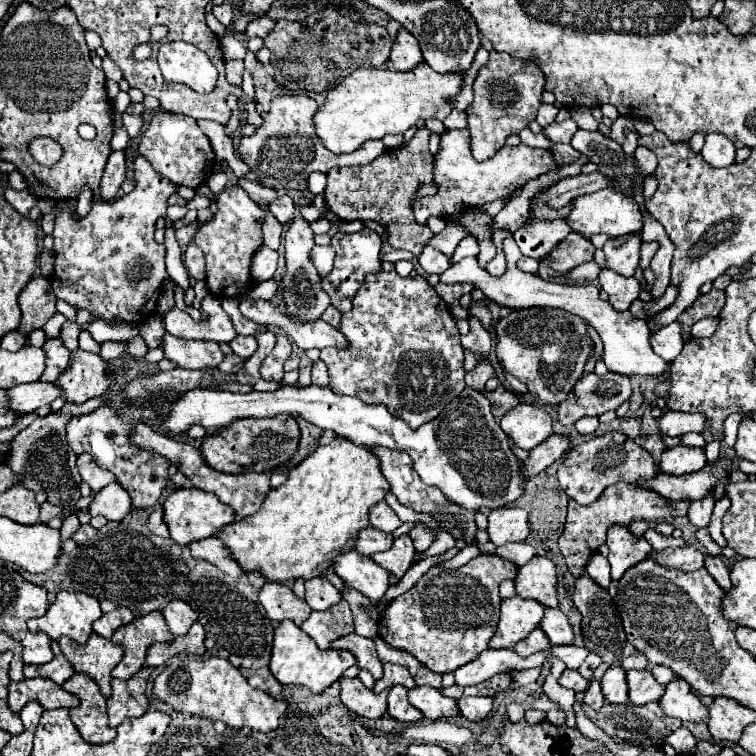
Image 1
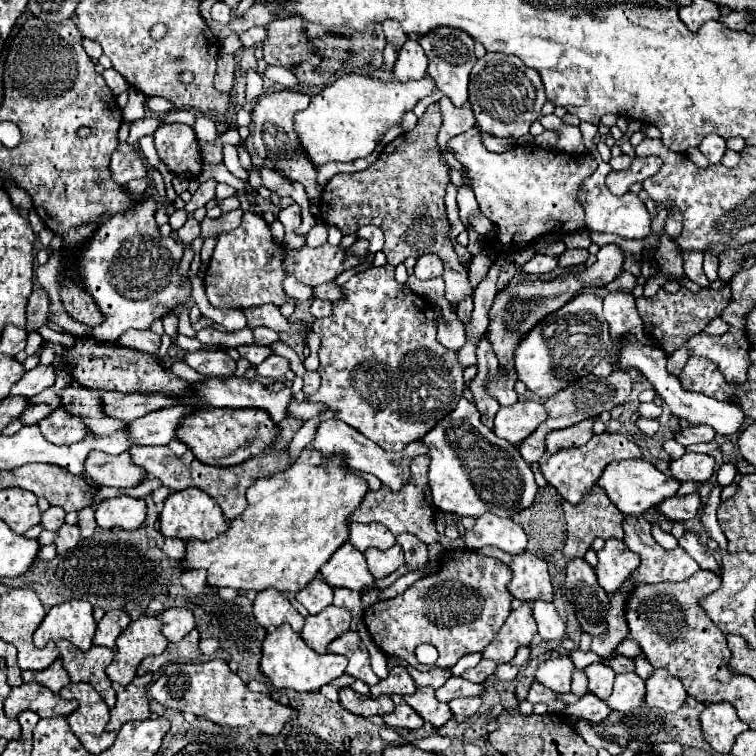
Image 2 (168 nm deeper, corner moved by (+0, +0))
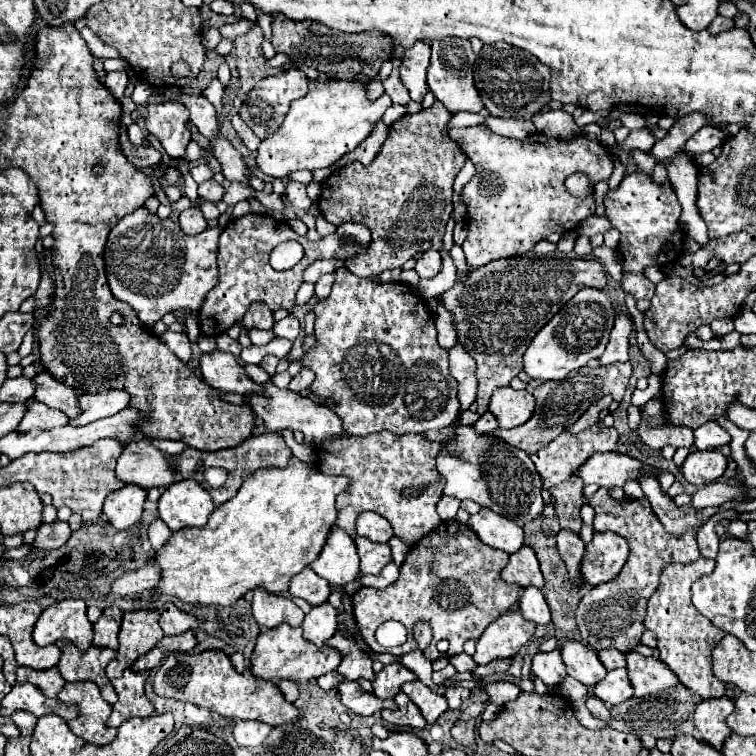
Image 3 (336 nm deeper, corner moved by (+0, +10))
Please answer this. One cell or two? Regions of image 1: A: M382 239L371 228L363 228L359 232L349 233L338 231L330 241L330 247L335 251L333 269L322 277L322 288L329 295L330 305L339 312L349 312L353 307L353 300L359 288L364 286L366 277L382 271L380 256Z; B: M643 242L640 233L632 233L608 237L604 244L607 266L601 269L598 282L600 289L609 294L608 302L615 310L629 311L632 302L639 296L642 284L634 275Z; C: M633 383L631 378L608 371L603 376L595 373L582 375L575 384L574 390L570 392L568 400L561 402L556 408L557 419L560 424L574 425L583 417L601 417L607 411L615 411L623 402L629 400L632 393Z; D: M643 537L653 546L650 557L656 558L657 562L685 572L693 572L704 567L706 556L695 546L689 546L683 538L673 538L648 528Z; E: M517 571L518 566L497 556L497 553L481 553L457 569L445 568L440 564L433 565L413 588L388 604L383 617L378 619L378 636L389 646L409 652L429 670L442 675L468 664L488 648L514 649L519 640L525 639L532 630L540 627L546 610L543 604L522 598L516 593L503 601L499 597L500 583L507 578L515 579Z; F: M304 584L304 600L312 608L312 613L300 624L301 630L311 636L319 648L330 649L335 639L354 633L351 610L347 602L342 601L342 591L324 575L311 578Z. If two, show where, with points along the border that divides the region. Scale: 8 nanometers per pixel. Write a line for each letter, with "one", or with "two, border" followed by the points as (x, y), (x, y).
A: one
B: two, border (606, 269), (610, 268), (620, 274), (633, 276)
C: one
D: two, border (687, 545), (670, 547), (653, 551)
E: two, border (502, 601), (499, 604), (499, 617), (494, 634), (488, 641), (490, 647)
F: two, border (341, 601), (339, 600), (325, 609), (312, 611)

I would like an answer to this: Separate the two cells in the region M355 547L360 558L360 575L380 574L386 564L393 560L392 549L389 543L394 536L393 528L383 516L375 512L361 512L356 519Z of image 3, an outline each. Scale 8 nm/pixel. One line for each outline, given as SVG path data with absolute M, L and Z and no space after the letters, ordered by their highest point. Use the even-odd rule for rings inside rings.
M361 512L356 519L356 536L380 543L389 543L394 536L393 528L383 516L375 512Z
M360 536L354 538L354 543L360 558L360 575L380 574L384 566L393 560L388 543L374 542Z

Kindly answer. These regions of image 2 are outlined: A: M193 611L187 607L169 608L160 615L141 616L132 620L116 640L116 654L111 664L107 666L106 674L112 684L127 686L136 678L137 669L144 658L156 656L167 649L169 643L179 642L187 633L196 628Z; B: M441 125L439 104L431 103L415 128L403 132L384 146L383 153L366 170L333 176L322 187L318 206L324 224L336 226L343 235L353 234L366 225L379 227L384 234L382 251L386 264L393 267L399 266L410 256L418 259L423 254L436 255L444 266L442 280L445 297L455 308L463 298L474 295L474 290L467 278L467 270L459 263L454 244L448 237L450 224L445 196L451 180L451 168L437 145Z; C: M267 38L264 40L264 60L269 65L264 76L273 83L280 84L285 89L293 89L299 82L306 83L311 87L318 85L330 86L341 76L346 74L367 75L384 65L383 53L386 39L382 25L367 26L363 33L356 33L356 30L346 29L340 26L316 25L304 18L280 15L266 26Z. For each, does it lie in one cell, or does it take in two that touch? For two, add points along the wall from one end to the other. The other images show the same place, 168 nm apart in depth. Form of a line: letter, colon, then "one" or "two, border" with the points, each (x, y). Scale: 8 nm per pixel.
A: two, border (160, 617), (160, 631), (170, 642)
B: one
C: two, border (269, 66), (283, 65), (300, 81)

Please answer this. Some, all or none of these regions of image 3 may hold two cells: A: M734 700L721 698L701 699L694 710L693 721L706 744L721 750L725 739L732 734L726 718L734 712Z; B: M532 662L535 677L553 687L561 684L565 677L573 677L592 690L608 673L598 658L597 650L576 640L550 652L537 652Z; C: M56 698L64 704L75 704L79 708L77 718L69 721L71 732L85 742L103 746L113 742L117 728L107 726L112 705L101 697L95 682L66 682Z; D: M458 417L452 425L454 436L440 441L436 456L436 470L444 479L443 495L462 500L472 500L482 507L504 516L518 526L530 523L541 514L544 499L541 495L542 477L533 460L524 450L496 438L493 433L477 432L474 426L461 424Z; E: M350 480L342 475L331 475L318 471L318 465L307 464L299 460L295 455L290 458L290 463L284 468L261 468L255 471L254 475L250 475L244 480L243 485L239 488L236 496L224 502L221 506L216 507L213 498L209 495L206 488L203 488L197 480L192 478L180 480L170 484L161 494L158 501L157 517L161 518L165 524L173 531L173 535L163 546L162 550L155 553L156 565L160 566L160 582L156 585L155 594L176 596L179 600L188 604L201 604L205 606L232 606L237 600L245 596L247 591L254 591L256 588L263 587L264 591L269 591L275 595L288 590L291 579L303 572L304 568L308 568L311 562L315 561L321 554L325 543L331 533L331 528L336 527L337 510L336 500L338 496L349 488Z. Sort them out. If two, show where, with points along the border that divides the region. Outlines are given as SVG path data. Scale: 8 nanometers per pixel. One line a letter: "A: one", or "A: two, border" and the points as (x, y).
A: one
B: two, border (560, 648), (559, 655), (568, 676)
C: one
D: one
E: two, border (216, 507), (203, 527), (188, 526), (173, 532)

